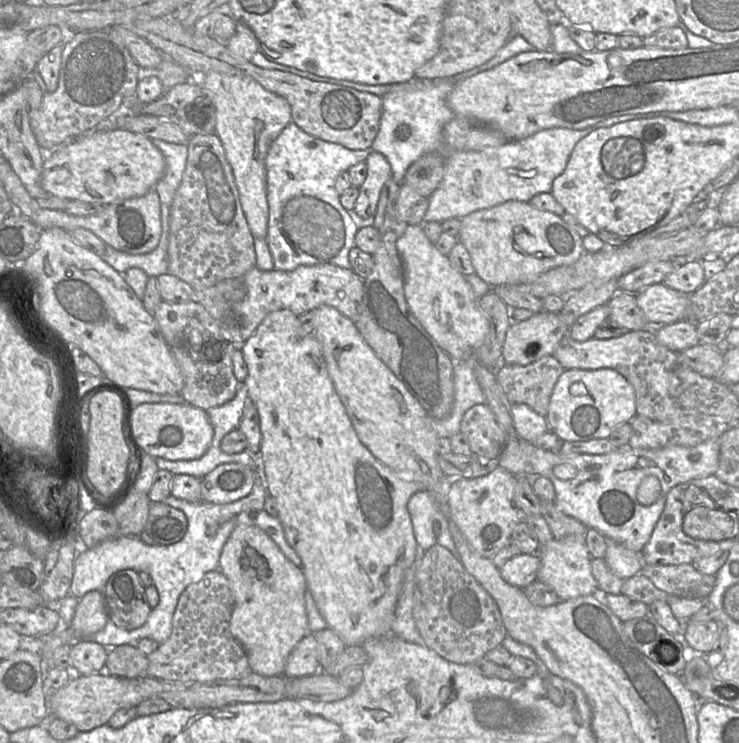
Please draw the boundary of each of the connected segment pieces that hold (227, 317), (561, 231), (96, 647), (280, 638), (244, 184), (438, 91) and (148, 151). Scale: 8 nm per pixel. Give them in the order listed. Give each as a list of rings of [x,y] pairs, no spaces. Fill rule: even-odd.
[[[333,264],[301,265],[292,271],[263,271],[256,266],[243,276],[246,297],[240,302],[224,299],[217,287],[195,290],[195,301],[200,303],[217,321],[223,336],[232,342],[244,343],[271,312],[288,309],[296,316],[322,305],[334,307],[355,323],[360,313],[364,279],[352,269]]]
[[[517,200],[461,218],[457,238],[467,249],[475,273],[491,287],[533,282],[552,268],[575,263],[585,252],[583,238],[562,217]]]
[[[80,640],[71,645],[71,666],[81,675],[102,674],[108,657],[108,649],[94,641]]]
[[[241,524],[234,528],[222,549],[219,570],[228,579],[234,600],[230,632],[244,648],[251,672],[261,676],[283,675],[290,653],[309,633],[305,605],[307,583],[302,569],[292,563],[262,529]]]
[[[211,71],[202,77],[202,86],[215,106],[215,133],[232,168],[249,229],[253,238],[266,238],[269,212],[265,158],[272,142],[292,121],[291,106],[284,97],[268,91],[249,76]]]
[[[413,78],[411,89],[390,91],[382,98],[380,127],[371,149],[382,153],[389,162],[392,178],[401,184],[409,166],[431,152],[444,152],[443,128],[454,118],[447,96],[455,83],[452,79],[426,80]]]
[[[124,129],[94,132],[59,150],[46,151],[41,186],[49,194],[89,203],[108,205],[114,201],[145,195],[165,172],[165,158],[152,140]]]

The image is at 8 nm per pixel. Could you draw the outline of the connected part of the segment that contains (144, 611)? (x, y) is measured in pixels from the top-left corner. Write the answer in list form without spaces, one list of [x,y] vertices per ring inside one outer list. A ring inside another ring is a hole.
[[[124,569],[114,573],[103,592],[110,621],[125,630],[143,626],[152,611],[145,589],[139,572]]]

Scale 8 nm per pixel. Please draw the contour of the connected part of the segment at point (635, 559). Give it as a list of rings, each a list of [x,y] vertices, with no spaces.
[[[607,539],[604,561],[611,572],[622,580],[639,574],[644,565],[641,553],[636,553],[611,539]]]

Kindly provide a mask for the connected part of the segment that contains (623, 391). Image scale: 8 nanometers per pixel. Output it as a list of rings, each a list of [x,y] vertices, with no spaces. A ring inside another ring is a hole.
[[[564,369],[552,391],[546,420],[561,441],[588,441],[609,438],[614,428],[636,415],[634,388],[615,369]]]

